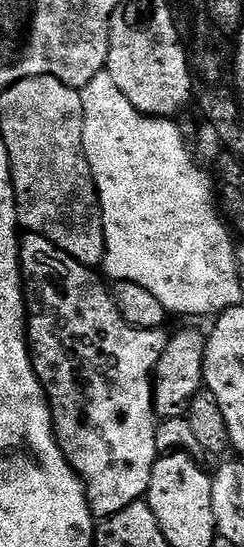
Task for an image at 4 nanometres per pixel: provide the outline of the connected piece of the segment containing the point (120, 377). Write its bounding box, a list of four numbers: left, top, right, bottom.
[20,232,169,521]

